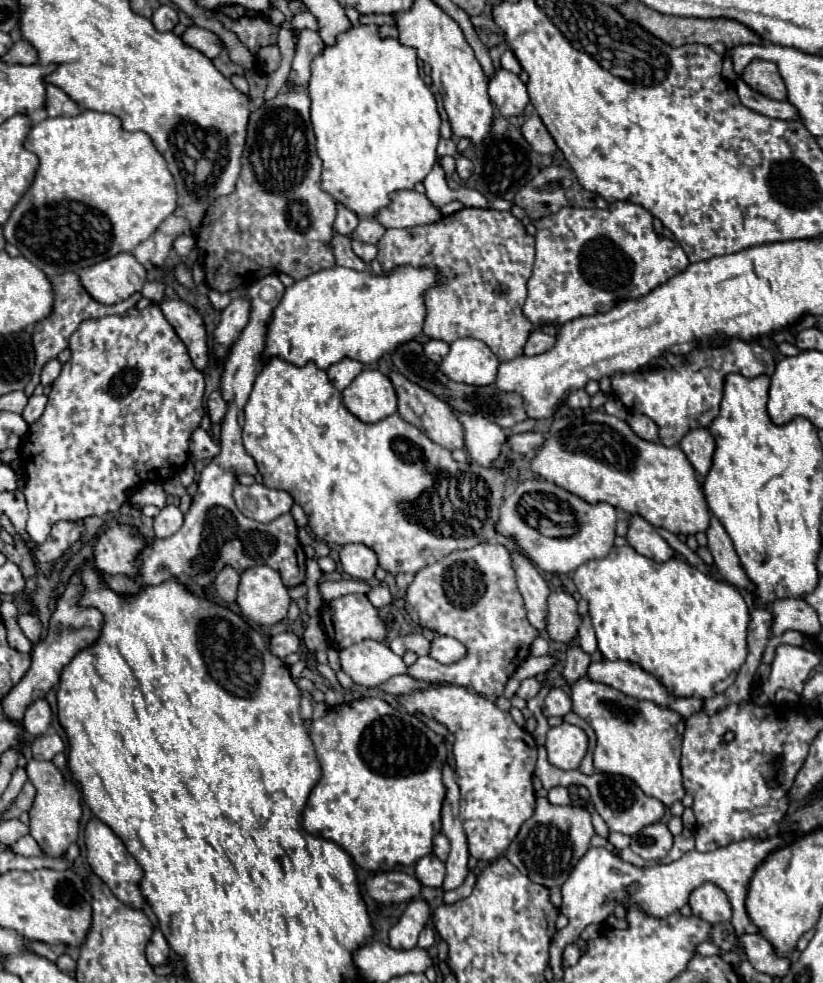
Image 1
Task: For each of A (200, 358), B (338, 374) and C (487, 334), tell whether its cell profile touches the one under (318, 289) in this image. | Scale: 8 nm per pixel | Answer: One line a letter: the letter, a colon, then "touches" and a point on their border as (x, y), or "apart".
A: apart
B: touches (347, 357)
C: touches (425, 292)

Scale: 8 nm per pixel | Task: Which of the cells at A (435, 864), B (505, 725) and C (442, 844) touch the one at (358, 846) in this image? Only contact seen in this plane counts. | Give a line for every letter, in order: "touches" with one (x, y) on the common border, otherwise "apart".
A: touches (422, 857)
B: touches (405, 710)
C: touches (432, 840)

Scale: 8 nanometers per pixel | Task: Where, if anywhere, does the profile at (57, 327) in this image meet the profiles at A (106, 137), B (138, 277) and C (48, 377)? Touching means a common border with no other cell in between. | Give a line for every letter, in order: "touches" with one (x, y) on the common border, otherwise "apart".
A: touches (64, 273)
B: touches (99, 301)
C: touches (42, 367)

